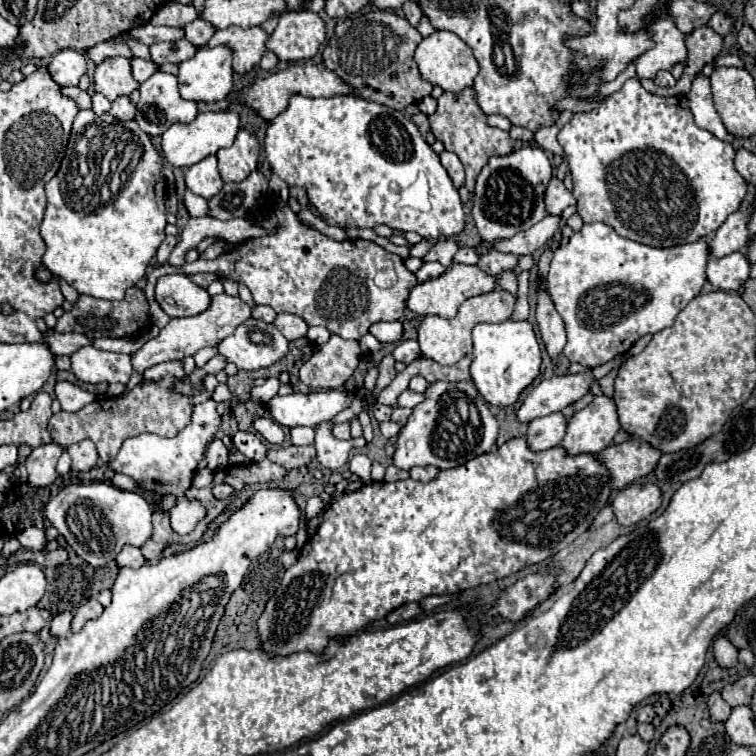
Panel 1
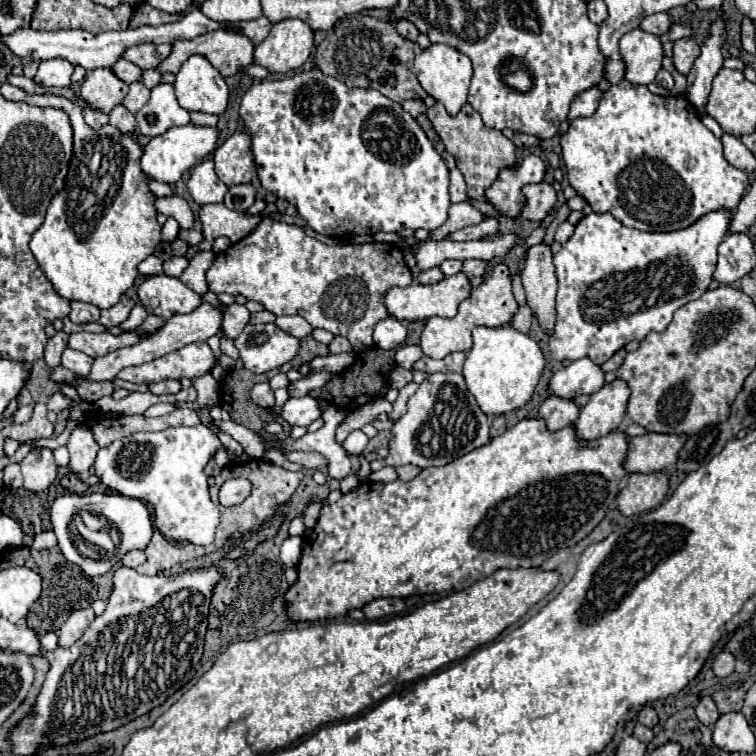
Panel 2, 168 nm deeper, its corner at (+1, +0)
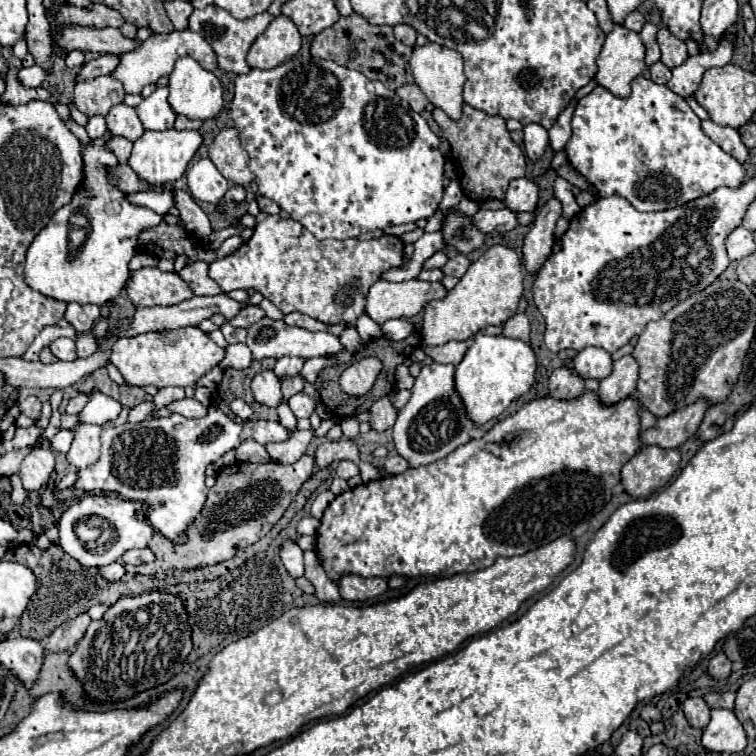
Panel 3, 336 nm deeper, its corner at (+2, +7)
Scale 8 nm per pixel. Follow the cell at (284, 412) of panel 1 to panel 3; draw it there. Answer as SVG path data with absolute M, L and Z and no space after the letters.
M294 394L290 400L288 400L288 406L290 410L294 412L296 418L310 418L310 414L314 412L314 400L308 396L308 394Z

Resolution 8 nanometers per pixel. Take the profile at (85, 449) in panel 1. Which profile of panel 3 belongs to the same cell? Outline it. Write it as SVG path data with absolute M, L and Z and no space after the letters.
M80 424L74 430L74 442L66 454L68 462L76 468L86 468L100 458L100 432L102 426Z

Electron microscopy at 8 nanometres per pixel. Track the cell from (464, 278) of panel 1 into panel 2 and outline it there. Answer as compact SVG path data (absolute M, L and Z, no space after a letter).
M463 273L445 277L443 281L435 285L421 285L421 283L411 283L409 287L393 287L385 295L385 307L389 315L393 315L399 321L423 321L433 315L437 317L455 317L455 311L463 299L471 295L471 285L469 279Z

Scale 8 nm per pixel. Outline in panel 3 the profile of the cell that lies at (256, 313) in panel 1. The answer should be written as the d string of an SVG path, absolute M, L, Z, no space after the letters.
M244 306L232 320L232 326L240 326L240 328L248 328L250 324L254 324L256 320L260 320L264 316L264 310L260 306Z

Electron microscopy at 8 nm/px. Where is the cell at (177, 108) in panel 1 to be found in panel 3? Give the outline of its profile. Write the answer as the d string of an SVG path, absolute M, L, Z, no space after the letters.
M168 86L156 88L148 98L136 108L140 122L146 130L168 130L174 126L176 112L168 104Z

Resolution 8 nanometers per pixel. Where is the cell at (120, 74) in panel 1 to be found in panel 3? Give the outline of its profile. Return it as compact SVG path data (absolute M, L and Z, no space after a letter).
M98 76L92 80L80 80L74 88L74 104L86 116L108 114L108 110L124 100L126 92L114 76Z

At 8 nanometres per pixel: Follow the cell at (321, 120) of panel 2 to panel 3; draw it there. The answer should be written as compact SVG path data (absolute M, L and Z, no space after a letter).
M294 56L292 60L286 60L284 64L272 68L272 70L250 70L248 74L240 74L234 82L234 98L230 104L230 116L240 132L240 142L246 148L250 156L250 170L256 174L258 192L270 200L274 200L282 210L290 214L290 218L302 222L316 238L356 238L358 234L370 232L370 230L384 230L394 224L406 224L416 222L420 218L430 218L442 200L444 194L444 156L438 150L438 136L430 130L426 120L410 108L410 104L402 98L398 98L396 92L388 90L378 80L368 80L364 74L356 70L348 70L338 66L332 60L320 60L320 58L302 58Z

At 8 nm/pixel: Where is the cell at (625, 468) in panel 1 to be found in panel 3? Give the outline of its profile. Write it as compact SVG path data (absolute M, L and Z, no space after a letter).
M698 400L692 406L676 410L664 418L658 418L656 424L652 426L652 430L642 432L640 440L648 446L654 444L664 450L680 448L690 436L696 434L704 412L706 412L706 402Z

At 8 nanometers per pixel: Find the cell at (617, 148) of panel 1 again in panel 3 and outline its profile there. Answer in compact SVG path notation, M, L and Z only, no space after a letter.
M644 76L632 80L632 94L628 98L614 96L602 86L580 98L572 118L572 138L564 150L574 170L596 188L600 198L614 194L622 196L640 212L662 212L678 208L714 192L720 186L738 188L744 182L742 164L728 156L702 132L700 118L692 112L688 102L668 86L658 86Z

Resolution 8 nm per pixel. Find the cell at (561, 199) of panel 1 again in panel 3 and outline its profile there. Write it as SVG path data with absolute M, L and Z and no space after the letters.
M516 178L510 182L504 202L510 210L534 212L538 200L540 200L540 186L530 178Z

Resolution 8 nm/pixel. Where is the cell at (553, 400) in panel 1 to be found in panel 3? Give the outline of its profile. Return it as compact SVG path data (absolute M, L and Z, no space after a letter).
M584 348L580 350L570 362L566 362L566 368L570 368L574 374L578 374L580 378L588 380L602 380L606 376L610 376L612 372L612 360L610 354L604 352L602 348Z

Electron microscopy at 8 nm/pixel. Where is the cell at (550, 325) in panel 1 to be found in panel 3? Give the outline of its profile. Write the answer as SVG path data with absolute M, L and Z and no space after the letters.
M550 198L546 206L538 212L530 232L524 238L524 248L522 248L524 266L532 276L540 272L540 268L552 254L554 228L560 216L562 216L562 204L556 198Z

